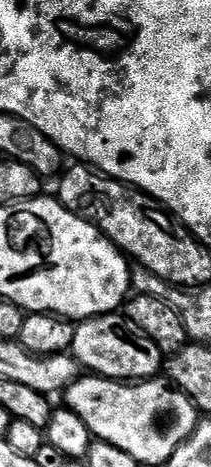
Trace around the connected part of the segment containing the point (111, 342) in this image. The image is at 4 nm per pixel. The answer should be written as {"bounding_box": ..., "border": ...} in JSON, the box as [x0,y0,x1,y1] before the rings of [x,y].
{"bounding_box":[70,314,165,382],"border":[[[126,314],[94,316],[92,320],[76,323],[70,355],[88,373],[120,382],[150,380],[158,377],[165,368],[165,353]]]}

